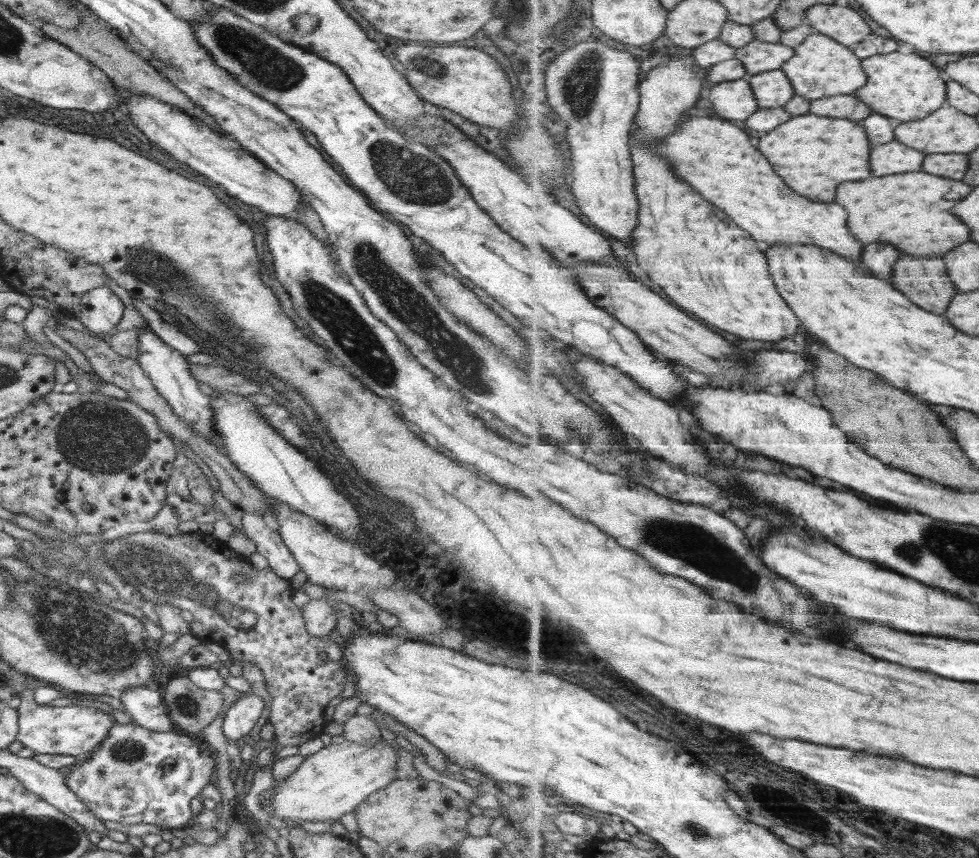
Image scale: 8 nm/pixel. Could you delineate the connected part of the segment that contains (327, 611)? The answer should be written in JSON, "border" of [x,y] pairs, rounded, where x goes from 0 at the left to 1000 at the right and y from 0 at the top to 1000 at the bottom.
{"border":[[[317,697],[317,700],[308,707],[308,719],[315,739],[323,744],[336,744],[343,734],[345,718],[337,702],[332,698]]]}

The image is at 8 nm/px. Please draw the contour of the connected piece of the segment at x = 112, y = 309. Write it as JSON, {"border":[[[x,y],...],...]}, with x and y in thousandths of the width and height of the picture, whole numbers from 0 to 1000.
{"border":[[[110,334],[88,340],[84,347],[80,374],[98,388],[114,387],[127,368],[127,354]]]}

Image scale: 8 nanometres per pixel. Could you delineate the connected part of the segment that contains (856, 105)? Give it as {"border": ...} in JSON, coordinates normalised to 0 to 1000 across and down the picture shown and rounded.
{"border":[[[866,110],[866,112],[847,112],[830,117],[829,131],[838,135],[850,135],[850,138],[883,140],[893,133],[893,126],[880,119],[874,110]]]}

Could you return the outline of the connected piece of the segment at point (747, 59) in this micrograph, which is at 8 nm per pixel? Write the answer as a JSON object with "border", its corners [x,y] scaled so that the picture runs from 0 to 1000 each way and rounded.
{"border":[[[776,45],[755,56],[752,66],[764,78],[764,86],[767,90],[779,84],[792,83],[813,65],[813,57],[809,52],[799,49],[790,50]]]}

